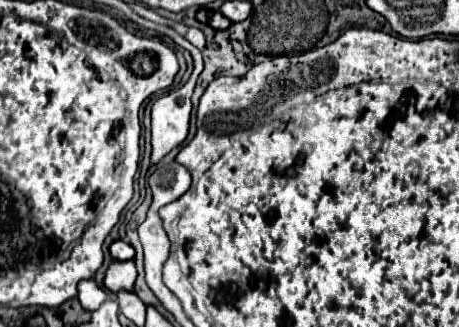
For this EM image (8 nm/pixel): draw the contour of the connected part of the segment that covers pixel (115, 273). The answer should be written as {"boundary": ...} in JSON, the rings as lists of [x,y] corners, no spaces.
{"boundary":[[[114,261],[106,277],[102,281],[102,287],[108,289],[110,293],[120,293],[120,291],[134,291],[134,279],[136,279],[136,265],[134,261]]]}

